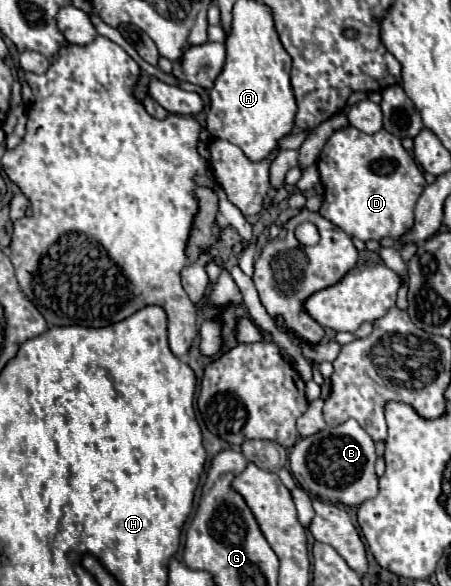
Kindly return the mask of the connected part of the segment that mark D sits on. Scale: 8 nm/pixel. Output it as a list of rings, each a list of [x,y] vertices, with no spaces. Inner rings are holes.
[[[345,126],[333,132],[319,154],[317,170],[325,188],[319,214],[363,242],[385,236],[397,240],[405,234],[413,224],[415,204],[427,186],[411,154],[387,130],[365,134]]]

